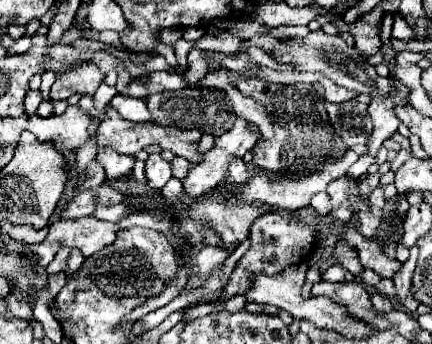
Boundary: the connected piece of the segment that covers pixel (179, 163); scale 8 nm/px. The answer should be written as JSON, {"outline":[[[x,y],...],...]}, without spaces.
{"outline":[[[174,156],[174,160],[170,162],[172,166],[172,176],[178,178],[178,180],[184,180],[188,176],[188,170],[190,170],[190,162],[182,156]]]}

